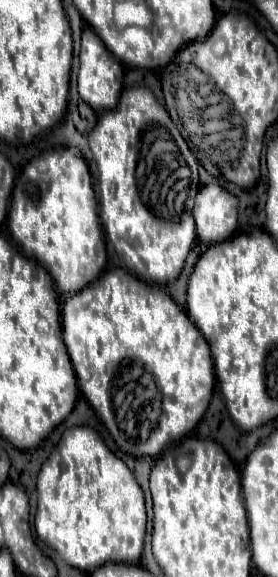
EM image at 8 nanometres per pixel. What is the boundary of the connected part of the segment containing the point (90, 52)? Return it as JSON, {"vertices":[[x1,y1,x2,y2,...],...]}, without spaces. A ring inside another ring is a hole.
{"vertices":[[92,29,82,33,78,93,94,109,114,109,122,89,124,67,108,53]]}

